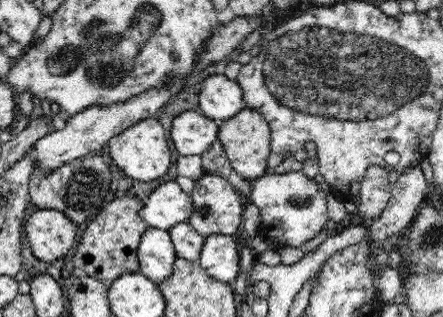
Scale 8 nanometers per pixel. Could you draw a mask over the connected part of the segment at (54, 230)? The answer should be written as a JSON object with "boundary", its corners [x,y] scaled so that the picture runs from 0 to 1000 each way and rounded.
{"boundary":[[[84,659],[54,713],[61,767],[93,826],[147,814],[174,770],[172,719],[140,669],[102,659]]]}

